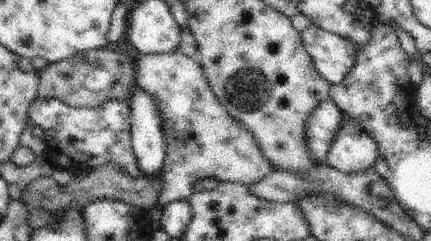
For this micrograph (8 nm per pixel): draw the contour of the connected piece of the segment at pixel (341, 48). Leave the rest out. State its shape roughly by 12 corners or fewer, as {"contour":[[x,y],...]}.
{"contour":[[313,24],[300,36],[315,70],[329,84],[353,70],[348,38]]}

